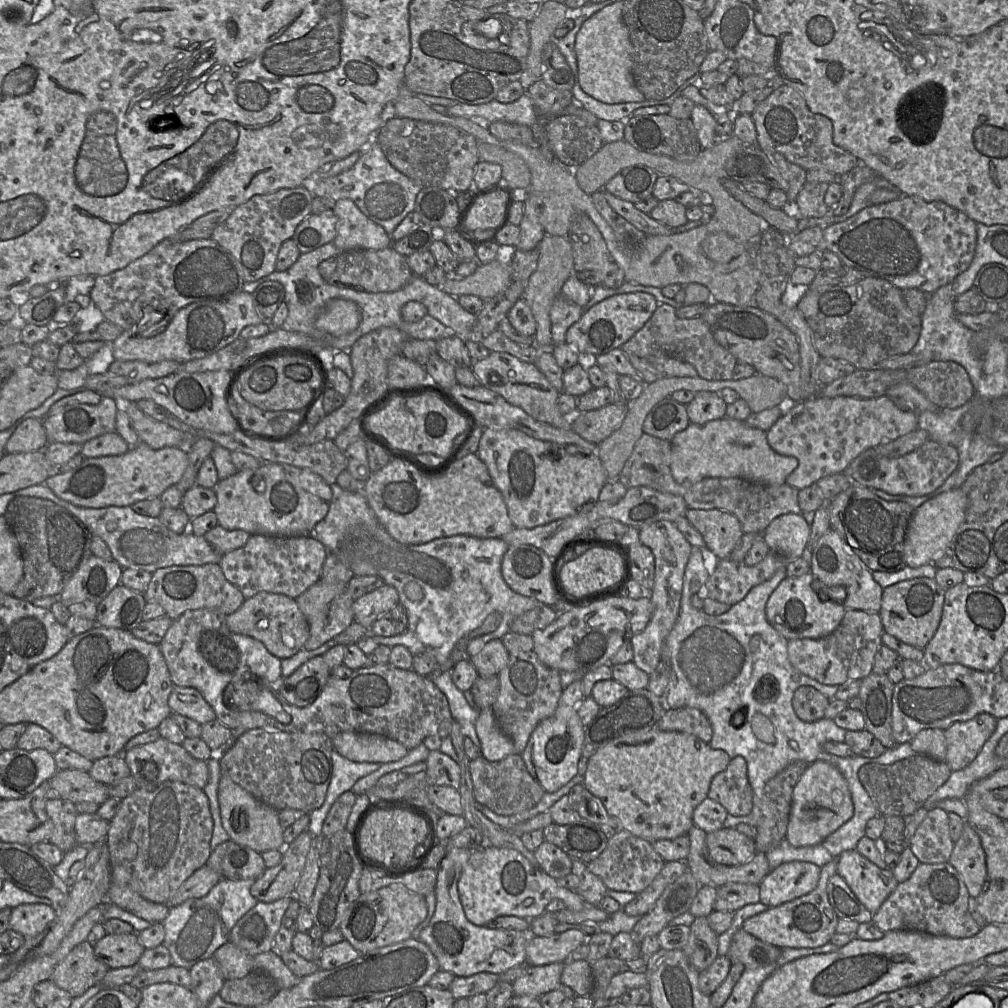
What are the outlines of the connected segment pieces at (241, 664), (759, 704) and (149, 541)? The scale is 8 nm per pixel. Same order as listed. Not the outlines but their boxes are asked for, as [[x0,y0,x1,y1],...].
[[158,609,282,731],[662,547,916,871],[15,488,222,573]]

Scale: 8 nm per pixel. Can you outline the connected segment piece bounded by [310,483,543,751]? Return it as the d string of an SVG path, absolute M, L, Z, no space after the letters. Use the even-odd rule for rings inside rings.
M337 483L330 485L332 499L327 515L318 522L310 533L310 536L321 542L328 553L335 554L341 562L351 569L354 576L378 576L384 583L393 586L399 595L399 604L407 612L408 626L404 633L391 637L373 635L373 640L378 645L390 648L396 645L405 646L414 656L419 653L430 653L436 660L441 674L429 677L436 687L446 696L450 712L456 721L464 737L469 737L478 751L481 751L481 743L476 734L475 724L479 711L469 690L460 691L452 681L451 670L455 664L452 661L452 653L458 642L470 632L481 626L485 618L492 612L502 614L502 621L498 628L488 634L474 638L467 648L467 659L477 654L483 646L494 639L502 637L510 631L513 620L535 607L543 605L535 598L530 598L513 591L505 582L501 564L508 549L508 544L502 538L476 538L468 535L455 535L437 538L430 542L417 545L404 545L394 540L379 523L374 511L368 504L367 498L362 491L350 492L342 489ZM409 582L416 582L423 590L422 600L410 600L405 595L404 587Z

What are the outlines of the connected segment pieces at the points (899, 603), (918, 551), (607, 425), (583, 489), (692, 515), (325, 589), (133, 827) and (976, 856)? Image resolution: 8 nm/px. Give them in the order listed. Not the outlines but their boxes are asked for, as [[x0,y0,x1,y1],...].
[[879,577,946,650],[905,488,968,568],[570,403,627,445],[476,428,609,528],[685,509,744,560],[295,580,354,651],[105,781,212,904],[948,821,986,898]]

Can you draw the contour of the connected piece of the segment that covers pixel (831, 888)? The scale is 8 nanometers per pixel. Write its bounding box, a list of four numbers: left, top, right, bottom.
[827,874,872,924]

